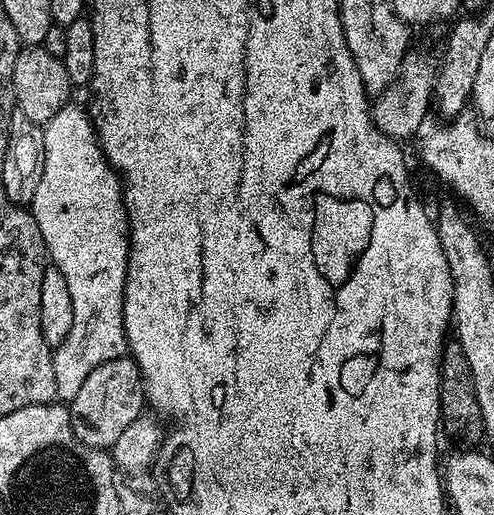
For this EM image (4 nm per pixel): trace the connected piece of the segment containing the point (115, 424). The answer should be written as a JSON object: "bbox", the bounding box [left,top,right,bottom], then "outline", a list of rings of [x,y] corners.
{"bbox":[69,354,147,448],"outline":[[[124,354],[119,359],[104,361],[104,365],[96,365],[84,385],[76,392],[76,397],[69,400],[70,420],[76,437],[89,447],[113,448],[120,433],[144,413],[147,406],[146,390],[142,388],[142,374],[136,361]]]}

